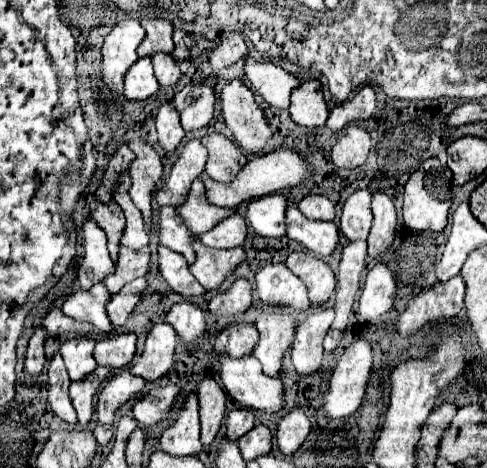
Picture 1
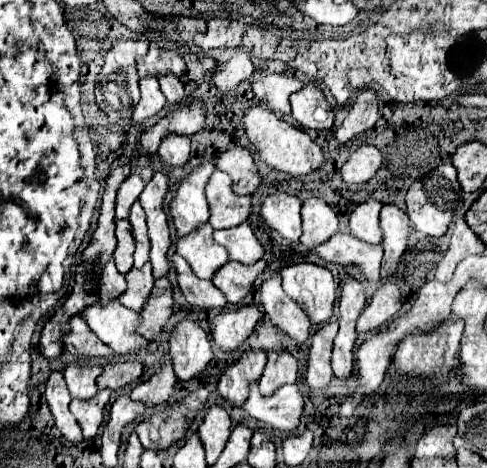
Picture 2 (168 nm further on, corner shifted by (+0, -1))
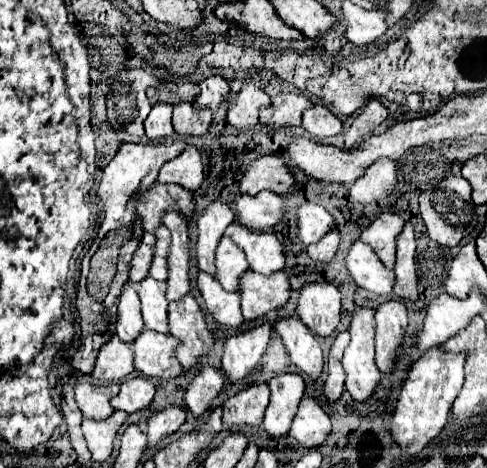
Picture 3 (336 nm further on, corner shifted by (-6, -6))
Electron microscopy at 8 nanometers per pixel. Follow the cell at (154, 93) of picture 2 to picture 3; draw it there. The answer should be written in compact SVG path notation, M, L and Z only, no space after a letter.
M154 104L152 112L148 114L146 122L146 136L150 140L162 140L162 138L170 138L174 136L174 128L172 128L172 106L170 104Z

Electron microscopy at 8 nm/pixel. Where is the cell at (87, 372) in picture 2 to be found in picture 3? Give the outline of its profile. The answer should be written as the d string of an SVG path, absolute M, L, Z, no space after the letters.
M80 382L74 386L74 392L76 392L76 404L82 410L82 414L86 418L100 420L100 418L108 418L108 414L112 414L110 398L118 392L118 384L94 386L94 384Z

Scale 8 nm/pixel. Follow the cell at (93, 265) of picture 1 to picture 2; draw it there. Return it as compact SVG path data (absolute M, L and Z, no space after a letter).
M114 261L102 267L102 273L98 277L98 291L100 291L100 303L106 303L110 299L118 299L126 291L124 275L116 269Z

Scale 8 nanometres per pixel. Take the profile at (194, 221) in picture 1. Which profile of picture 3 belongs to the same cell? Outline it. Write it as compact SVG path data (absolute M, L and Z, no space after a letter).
M260 192L256 196L234 194L232 212L236 216L234 222L246 226L248 230L268 230L284 216L282 196L272 192Z

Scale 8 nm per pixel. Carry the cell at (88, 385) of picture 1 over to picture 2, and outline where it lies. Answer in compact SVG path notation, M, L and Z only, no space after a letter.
M104 389L104 391L98 391L98 395L94 399L90 399L90 401L72 399L70 411L76 415L86 441L90 441L90 439L96 437L98 427L104 421L104 409L110 403L110 397L112 397L112 391Z

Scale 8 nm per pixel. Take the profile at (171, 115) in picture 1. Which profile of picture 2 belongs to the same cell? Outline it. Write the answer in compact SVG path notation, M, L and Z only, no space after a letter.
M168 135L158 149L158 157L170 167L184 167L190 159L190 137Z

